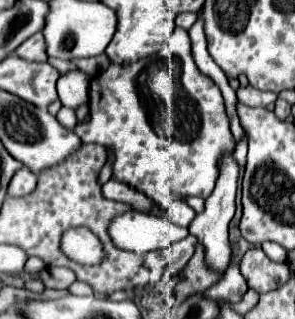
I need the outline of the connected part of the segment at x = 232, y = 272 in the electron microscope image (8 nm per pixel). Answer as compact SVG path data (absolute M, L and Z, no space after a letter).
M231 263L229 269L225 271L223 279L221 279L217 285L209 287L205 293L207 293L211 299L227 299L229 303L239 303L247 289L249 289L249 287L247 287L245 279L243 279L241 273L239 273L239 265Z

